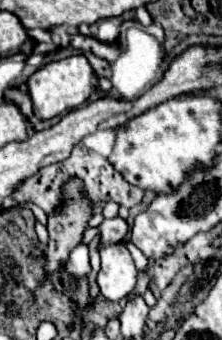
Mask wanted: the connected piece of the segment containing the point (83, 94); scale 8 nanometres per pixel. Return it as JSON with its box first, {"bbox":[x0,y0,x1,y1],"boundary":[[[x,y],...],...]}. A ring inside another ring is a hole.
{"bbox":[27,56,95,120],"boundary":[[[71,56],[59,62],[49,62],[47,66],[43,66],[41,70],[37,70],[29,80],[27,80],[27,88],[29,88],[29,96],[33,102],[33,112],[41,118],[41,120],[51,120],[59,114],[63,114],[65,110],[75,110],[77,106],[81,106],[93,86],[95,86],[95,74],[91,64],[87,62],[85,56]]]}

